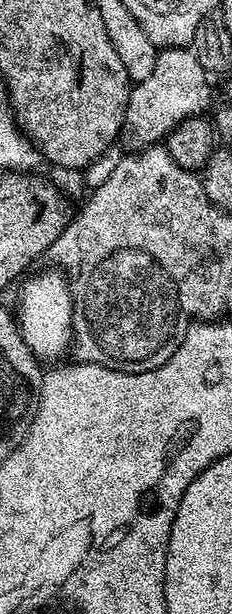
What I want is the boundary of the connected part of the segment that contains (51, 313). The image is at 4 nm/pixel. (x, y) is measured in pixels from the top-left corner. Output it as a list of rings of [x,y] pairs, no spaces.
[[[58,270],[43,271],[35,275],[19,291],[19,317],[17,313],[17,334],[24,347],[31,352],[36,360],[59,359],[72,346],[73,339],[73,300],[71,288]]]

